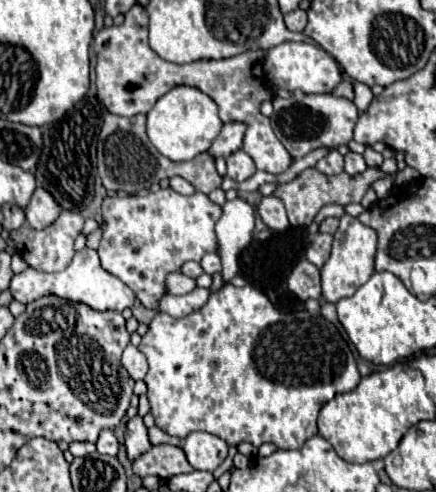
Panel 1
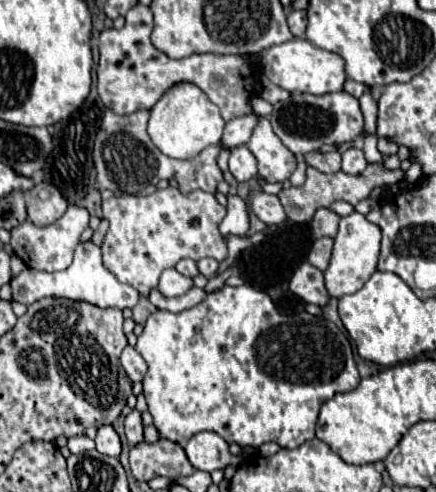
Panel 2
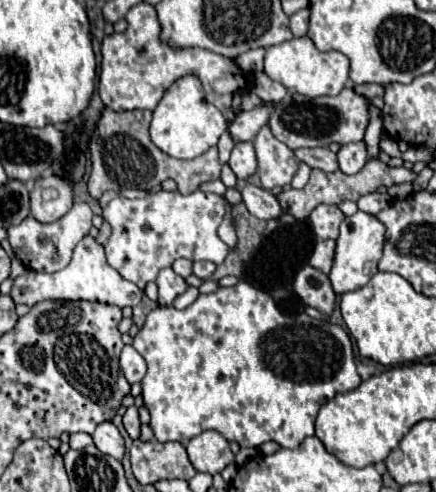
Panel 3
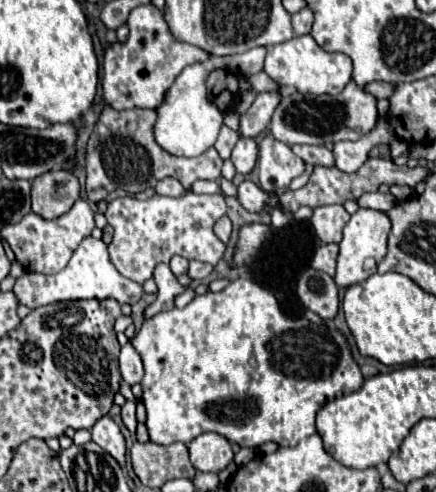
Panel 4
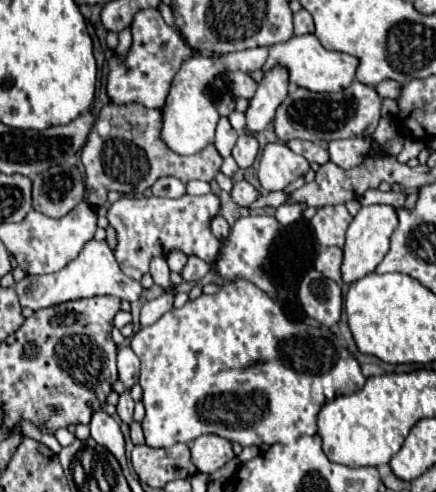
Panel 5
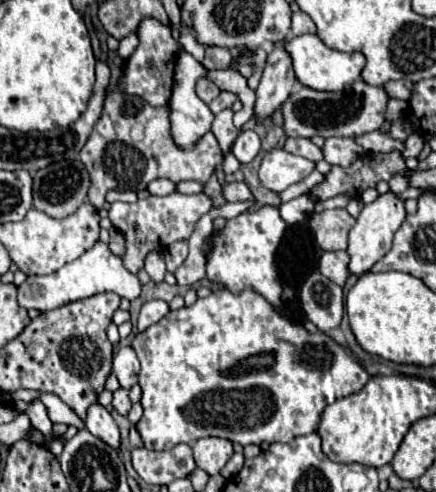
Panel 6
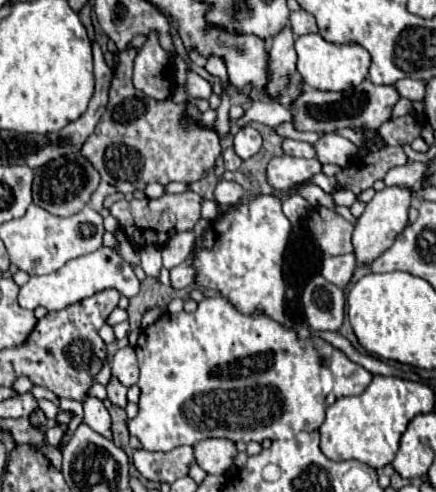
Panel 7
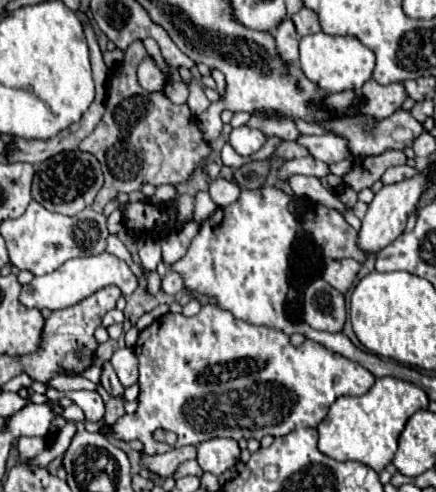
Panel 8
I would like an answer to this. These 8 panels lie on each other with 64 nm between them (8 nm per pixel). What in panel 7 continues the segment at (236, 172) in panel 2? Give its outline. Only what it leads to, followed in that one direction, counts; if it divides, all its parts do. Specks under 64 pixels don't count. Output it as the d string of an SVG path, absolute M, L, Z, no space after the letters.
M250 126L240 128L240 132L234 136L234 150L242 160L248 160L254 154L258 154L260 146L262 146L262 136L258 134L258 130Z

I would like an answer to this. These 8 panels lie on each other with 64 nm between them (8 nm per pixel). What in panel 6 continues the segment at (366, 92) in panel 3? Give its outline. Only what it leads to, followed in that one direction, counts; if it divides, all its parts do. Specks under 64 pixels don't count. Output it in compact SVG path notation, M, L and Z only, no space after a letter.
M390 80L388 84L384 84L384 90L388 92L390 98L400 98L400 100L408 100L410 98L410 82L404 80Z

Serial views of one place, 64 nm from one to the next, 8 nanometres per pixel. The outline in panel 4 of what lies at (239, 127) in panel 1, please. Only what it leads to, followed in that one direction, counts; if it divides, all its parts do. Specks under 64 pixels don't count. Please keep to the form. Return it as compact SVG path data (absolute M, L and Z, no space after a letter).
M280 92L256 94L256 104L252 104L250 110L240 116L238 134L244 138L256 138L260 132L264 132L270 124L272 112L278 102L280 102Z

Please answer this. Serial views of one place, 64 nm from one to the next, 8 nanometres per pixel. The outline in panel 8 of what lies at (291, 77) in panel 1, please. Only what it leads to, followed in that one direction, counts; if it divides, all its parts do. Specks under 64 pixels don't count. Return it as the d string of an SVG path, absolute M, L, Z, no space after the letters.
M324 32L300 38L300 68L308 80L312 80L324 92L342 92L362 88L372 76L374 52L368 50L360 40L348 36L330 36Z

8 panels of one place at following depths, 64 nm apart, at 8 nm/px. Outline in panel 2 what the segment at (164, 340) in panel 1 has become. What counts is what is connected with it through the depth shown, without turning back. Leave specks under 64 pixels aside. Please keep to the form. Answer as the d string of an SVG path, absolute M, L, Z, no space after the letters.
M244 284L244 286L238 286L238 288L224 286L216 292L210 292L202 304L198 304L190 310L184 310L180 314L156 310L148 318L148 322L144 324L144 332L138 336L136 350L142 354L142 358L148 364L148 372L142 380L142 384L144 384L144 396L146 396L146 402L148 402L148 410L154 418L154 426L158 428L162 438L168 438L168 440L178 442L178 444L186 444L188 438L192 438L196 432L208 430L208 432L216 432L218 436L222 436L228 444L236 442L238 446L258 448L264 442L276 442L282 448L298 448L306 440L314 438L314 426L316 426L316 418L318 418L322 404L337 393L354 390L360 382L360 374L356 370L352 346L350 346L348 338L336 328L336 324L332 324L332 322L328 322L320 316L312 316L308 312L300 312L300 314L292 314L292 316L280 314L274 308L274 302L270 300L270 296L262 290L252 288L250 284Z

